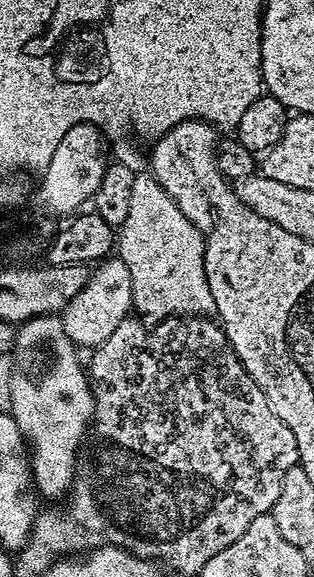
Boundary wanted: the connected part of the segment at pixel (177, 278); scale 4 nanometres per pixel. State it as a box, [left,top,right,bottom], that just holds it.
[125,216,215,322]

